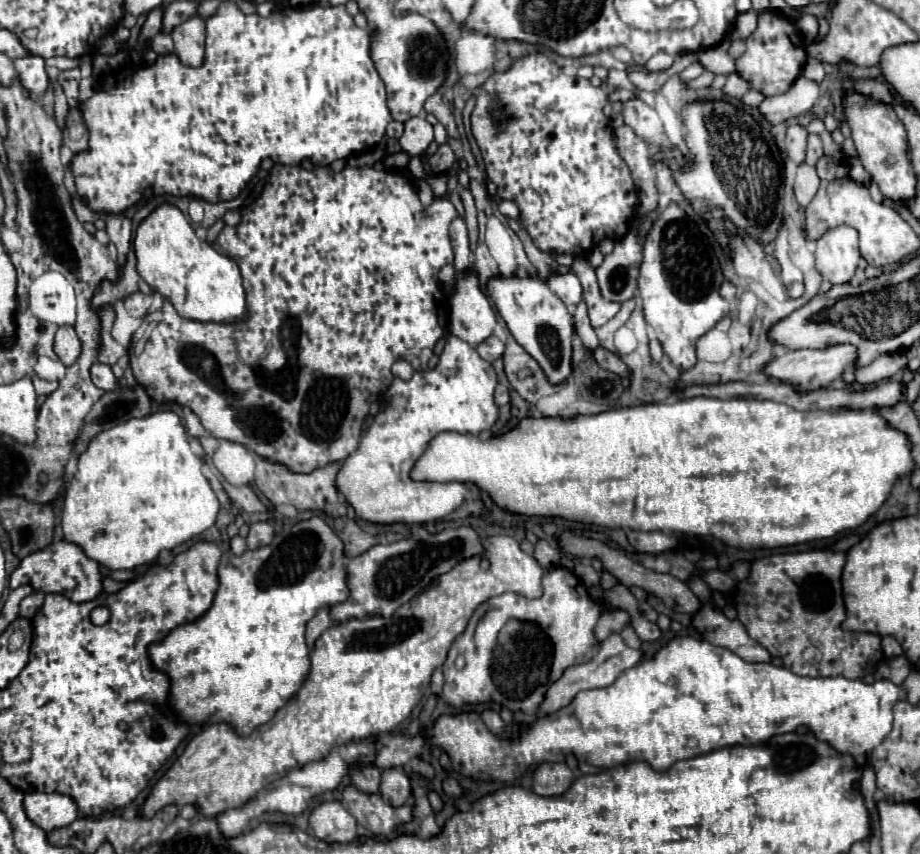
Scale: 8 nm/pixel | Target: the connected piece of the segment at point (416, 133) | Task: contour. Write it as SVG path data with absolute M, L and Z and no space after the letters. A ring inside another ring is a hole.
M415 116L405 122L405 132L399 138L403 152L407 152L409 156L421 156L431 142L433 142L433 126L425 118Z

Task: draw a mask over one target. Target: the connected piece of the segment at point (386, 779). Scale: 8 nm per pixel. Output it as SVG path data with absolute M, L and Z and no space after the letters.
M397 768L385 770L383 776L381 776L379 794L381 794L381 798L383 798L389 806L393 806L393 808L403 806L403 804L411 798L409 778L407 778L401 770L397 770Z

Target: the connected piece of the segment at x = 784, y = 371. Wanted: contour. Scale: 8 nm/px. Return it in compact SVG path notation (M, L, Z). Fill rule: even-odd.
M833 344L821 350L791 350L787 354L777 356L775 360L771 360L767 364L767 368L763 370L767 376L771 378L779 378L781 382L793 384L801 390L817 390L827 386L829 382L833 382L835 378L839 378L847 368L851 368L857 360L857 348L853 344Z

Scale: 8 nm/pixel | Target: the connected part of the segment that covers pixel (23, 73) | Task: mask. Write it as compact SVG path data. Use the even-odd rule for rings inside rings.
M23 56L15 60L15 70L19 82L33 94L43 96L49 86L49 76L45 72L45 60L39 56Z

